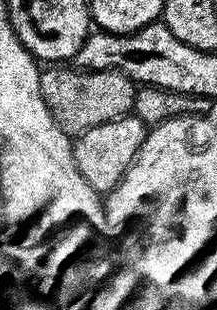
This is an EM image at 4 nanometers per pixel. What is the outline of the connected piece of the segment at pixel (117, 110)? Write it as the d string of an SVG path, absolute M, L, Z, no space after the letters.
M48 67L41 75L41 96L62 132L71 137L82 135L90 127L131 114L137 86L126 74L116 70L83 72L68 67Z

